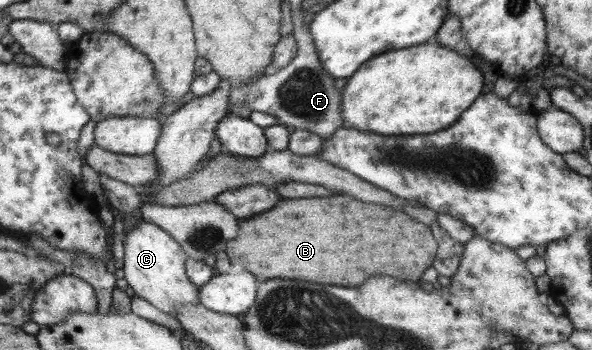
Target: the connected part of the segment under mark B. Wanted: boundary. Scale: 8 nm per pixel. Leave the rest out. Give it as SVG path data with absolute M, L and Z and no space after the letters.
M345 195L282 200L275 209L259 217L241 220L239 226L239 235L227 243L225 252L231 265L240 264L249 269L259 281L283 277L331 283L329 273L335 273L335 265L341 267L337 275L345 283L359 281L361 285L363 279L375 273L403 281L419 281L438 253L438 241L427 225L411 219L403 211L363 203Z

